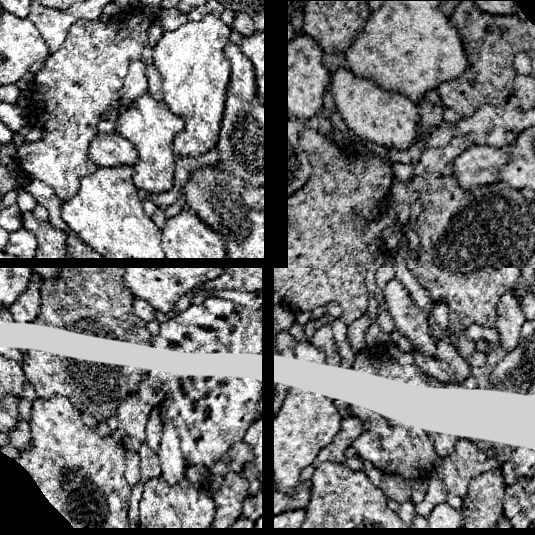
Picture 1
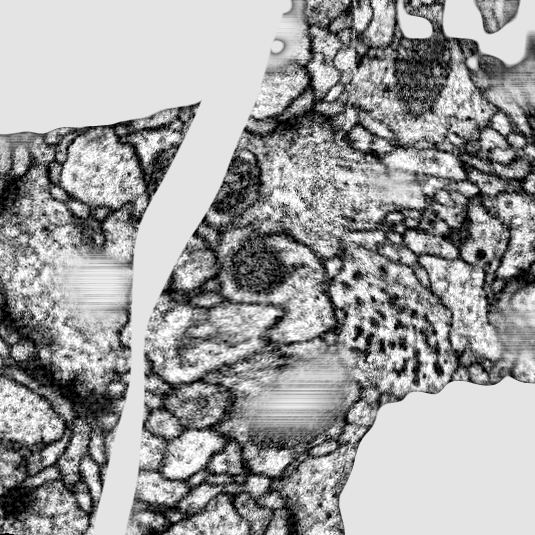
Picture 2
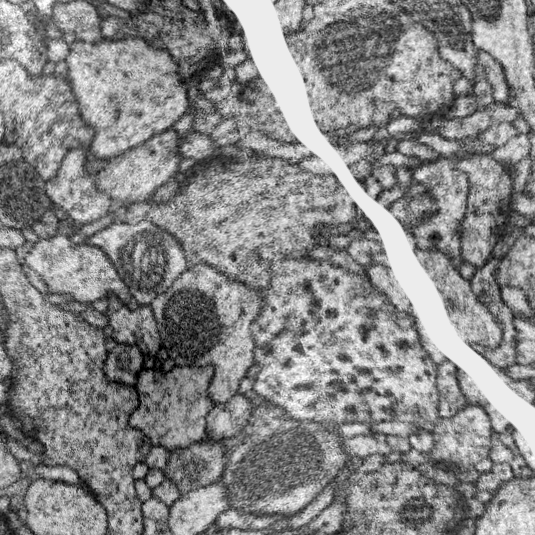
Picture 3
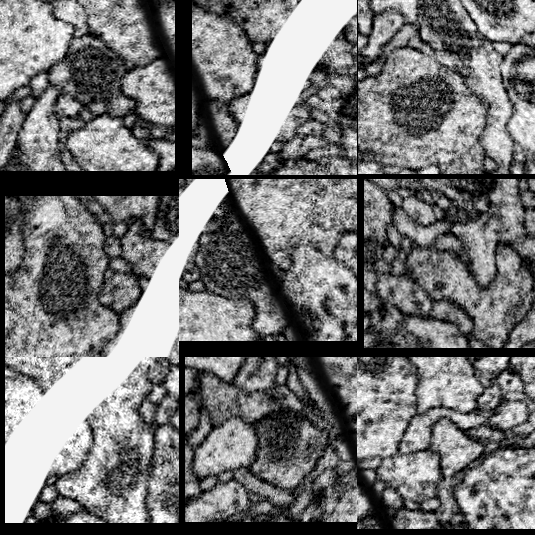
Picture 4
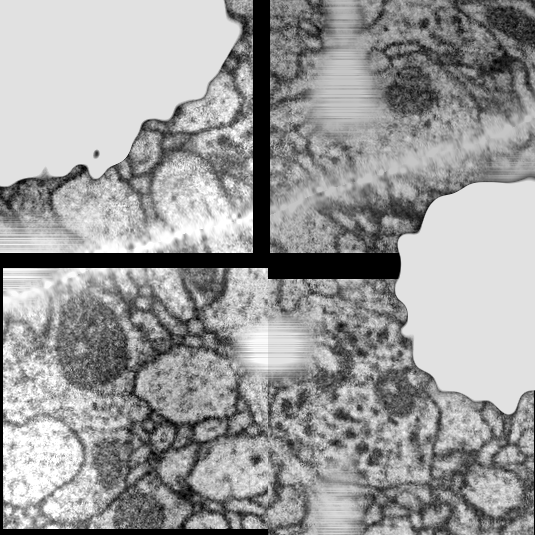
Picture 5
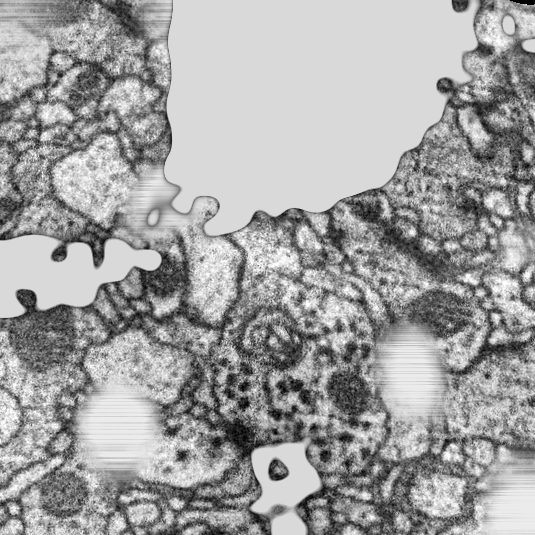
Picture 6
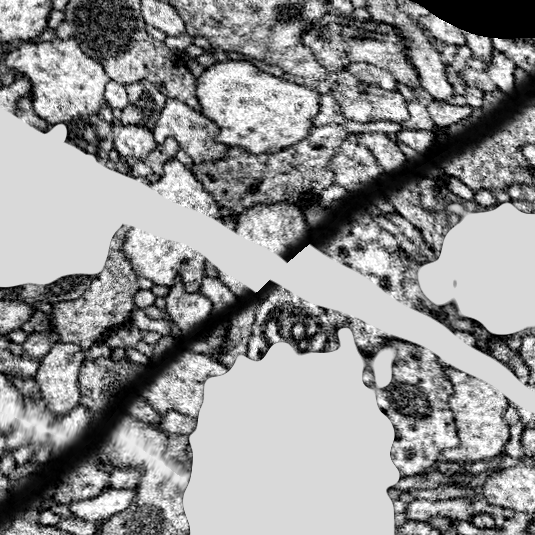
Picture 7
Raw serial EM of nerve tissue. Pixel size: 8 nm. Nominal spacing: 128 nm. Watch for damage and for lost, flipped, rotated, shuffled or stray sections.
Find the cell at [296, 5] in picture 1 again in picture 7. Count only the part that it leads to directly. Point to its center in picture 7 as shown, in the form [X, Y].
[144, 101]

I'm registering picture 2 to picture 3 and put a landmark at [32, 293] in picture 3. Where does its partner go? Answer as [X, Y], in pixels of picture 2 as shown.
[49, 169]

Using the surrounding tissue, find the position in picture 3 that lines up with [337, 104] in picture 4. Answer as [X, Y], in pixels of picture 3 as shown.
[237, 94]

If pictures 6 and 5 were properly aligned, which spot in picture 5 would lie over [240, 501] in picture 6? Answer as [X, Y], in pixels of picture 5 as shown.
[308, 521]

